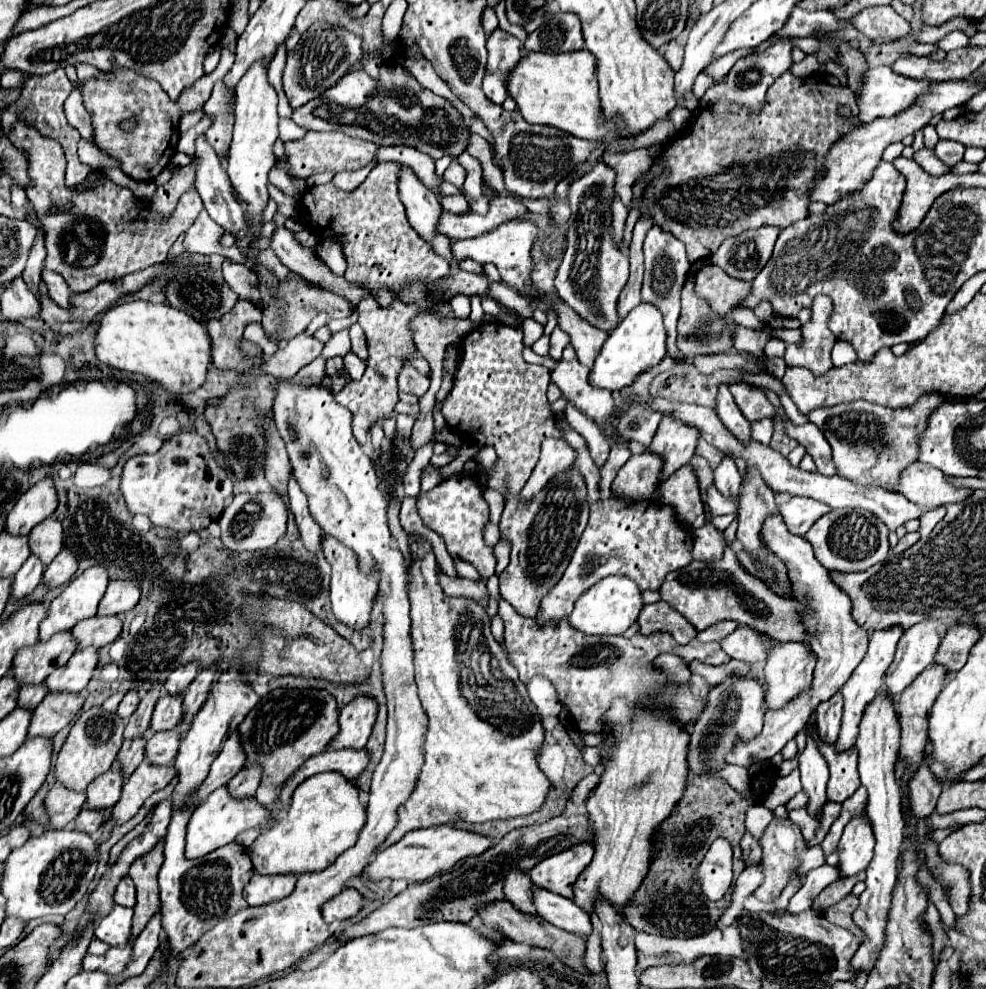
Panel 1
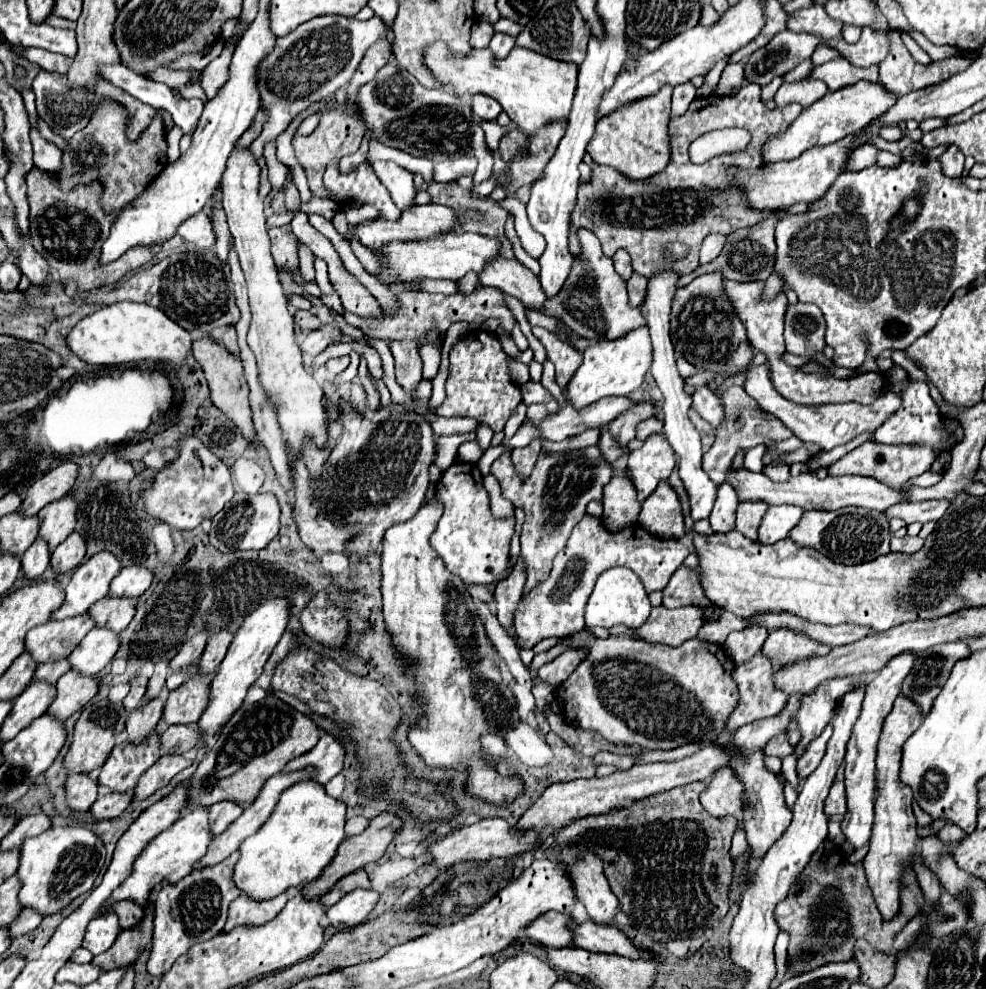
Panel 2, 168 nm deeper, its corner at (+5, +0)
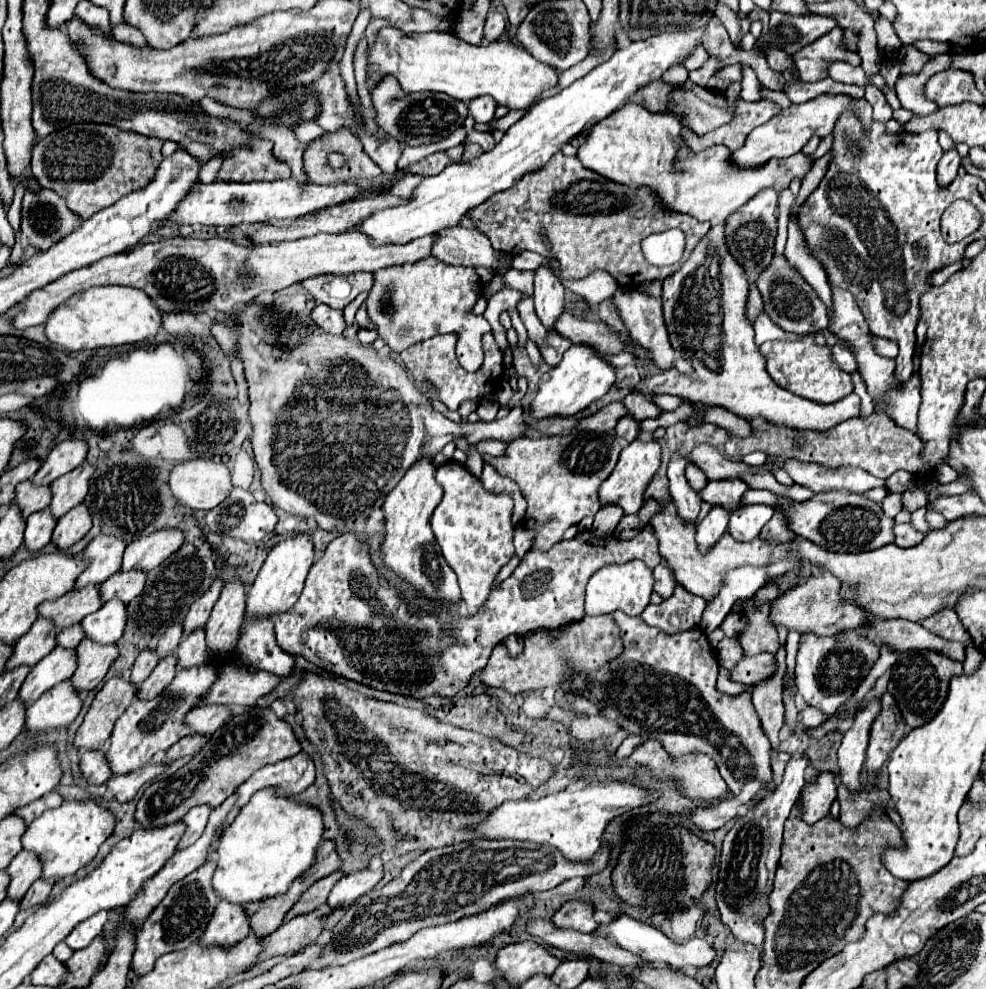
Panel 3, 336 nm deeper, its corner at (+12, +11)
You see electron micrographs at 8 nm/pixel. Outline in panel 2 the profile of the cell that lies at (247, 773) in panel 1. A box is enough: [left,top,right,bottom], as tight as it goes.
[211,800,243,834]

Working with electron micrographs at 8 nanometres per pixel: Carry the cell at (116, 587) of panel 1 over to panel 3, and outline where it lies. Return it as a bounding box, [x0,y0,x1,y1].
[122,527,184,571]

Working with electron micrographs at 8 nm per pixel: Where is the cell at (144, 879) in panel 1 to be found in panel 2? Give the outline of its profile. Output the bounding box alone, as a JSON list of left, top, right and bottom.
[93,902,153,970]

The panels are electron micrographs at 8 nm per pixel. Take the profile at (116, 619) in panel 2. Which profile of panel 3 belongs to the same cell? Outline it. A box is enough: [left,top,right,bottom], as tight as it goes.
[100,569,146,603]

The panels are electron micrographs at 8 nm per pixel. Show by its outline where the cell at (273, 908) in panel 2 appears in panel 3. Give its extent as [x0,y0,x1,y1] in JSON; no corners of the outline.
[200,901,250,947]

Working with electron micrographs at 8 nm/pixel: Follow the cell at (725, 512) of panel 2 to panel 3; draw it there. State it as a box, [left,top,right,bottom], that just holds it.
[696,507,728,553]

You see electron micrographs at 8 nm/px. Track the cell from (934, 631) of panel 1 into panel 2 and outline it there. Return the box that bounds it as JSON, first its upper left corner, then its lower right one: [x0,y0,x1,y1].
[841,652,917,850]

